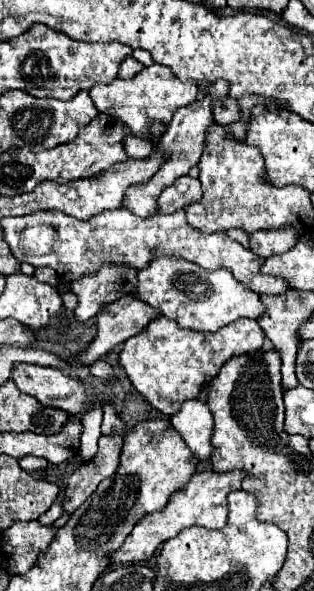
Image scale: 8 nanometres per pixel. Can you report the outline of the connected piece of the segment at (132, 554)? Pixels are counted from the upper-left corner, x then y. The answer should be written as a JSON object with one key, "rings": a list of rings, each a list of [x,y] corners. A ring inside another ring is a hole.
{"rings":[[[207,470],[207,472],[193,474],[185,488],[171,494],[171,498],[163,510],[147,514],[137,522],[137,526],[127,536],[127,540],[121,544],[121,548],[111,554],[111,562],[113,564],[145,562],[155,554],[159,544],[175,538],[181,530],[185,530],[189,526],[203,526],[209,530],[223,528],[227,524],[227,494],[233,490],[241,490],[243,476],[247,476],[247,474],[239,472],[239,470],[223,472],[223,474]]]}

